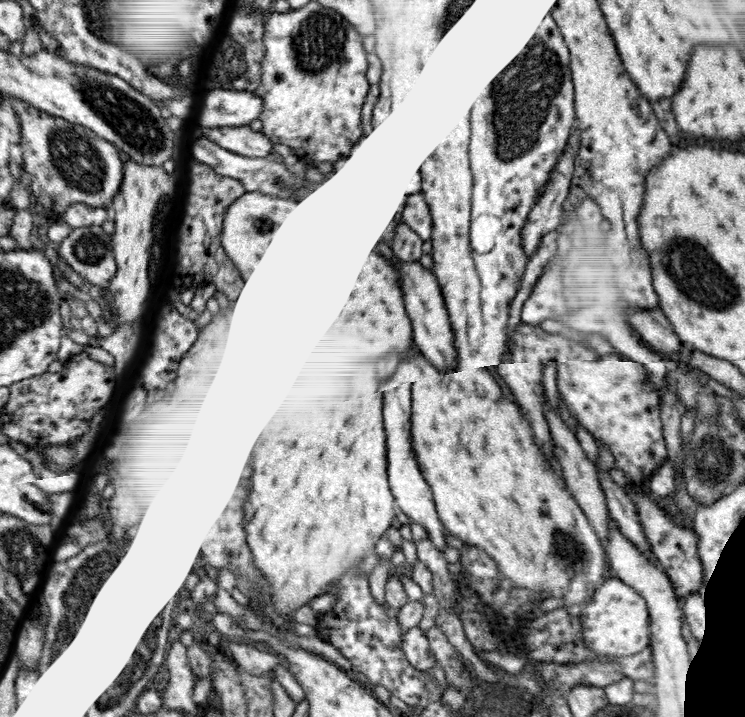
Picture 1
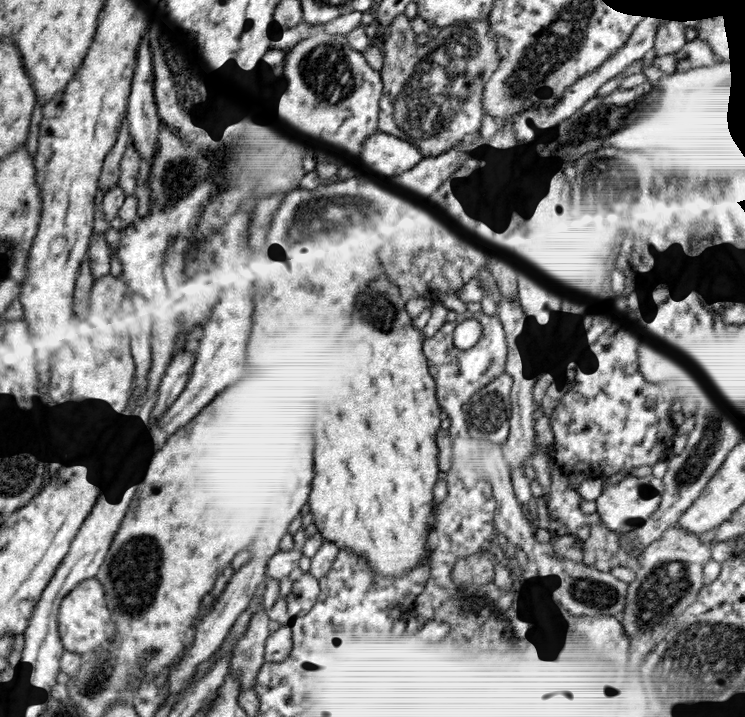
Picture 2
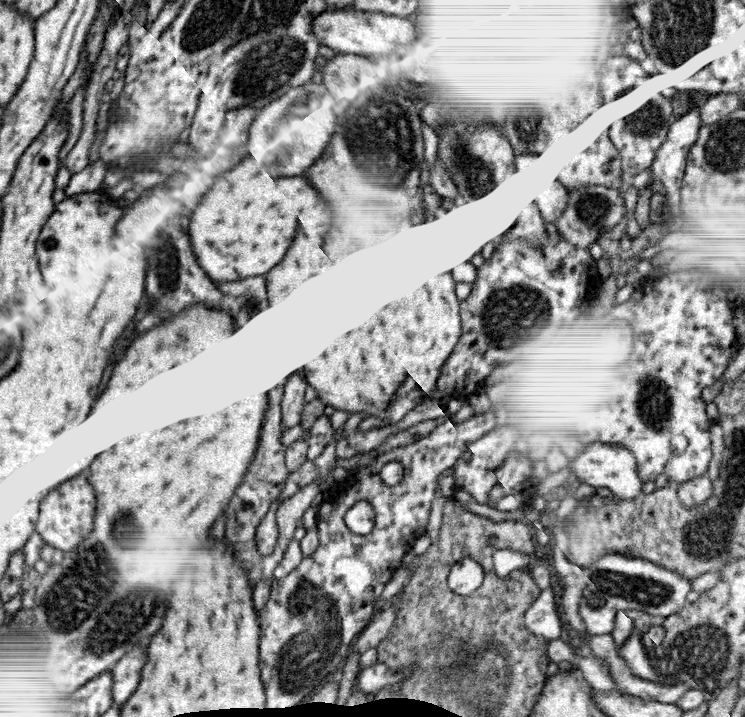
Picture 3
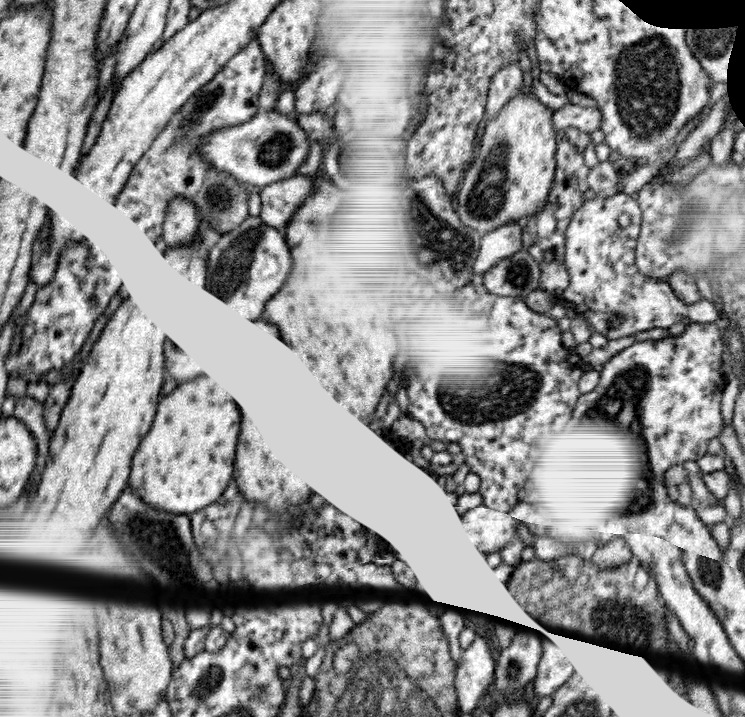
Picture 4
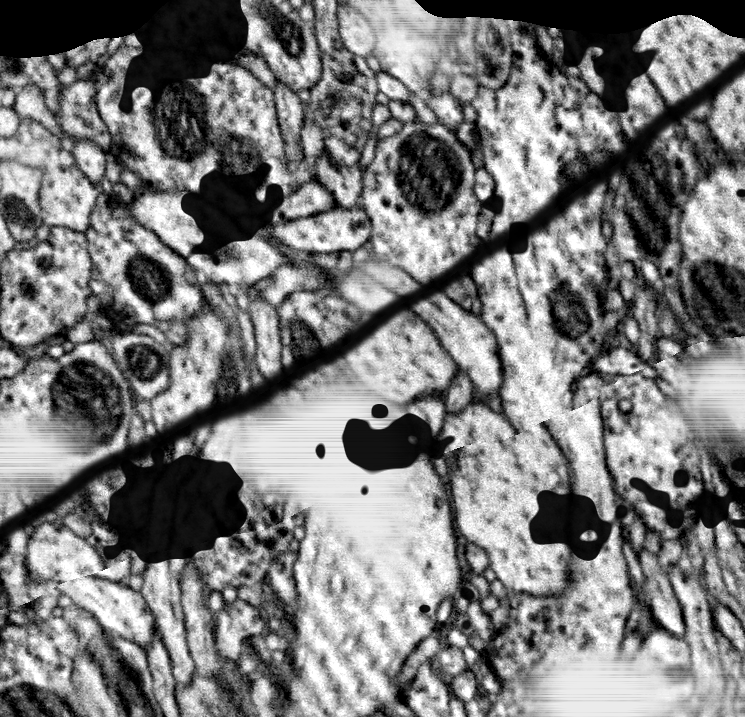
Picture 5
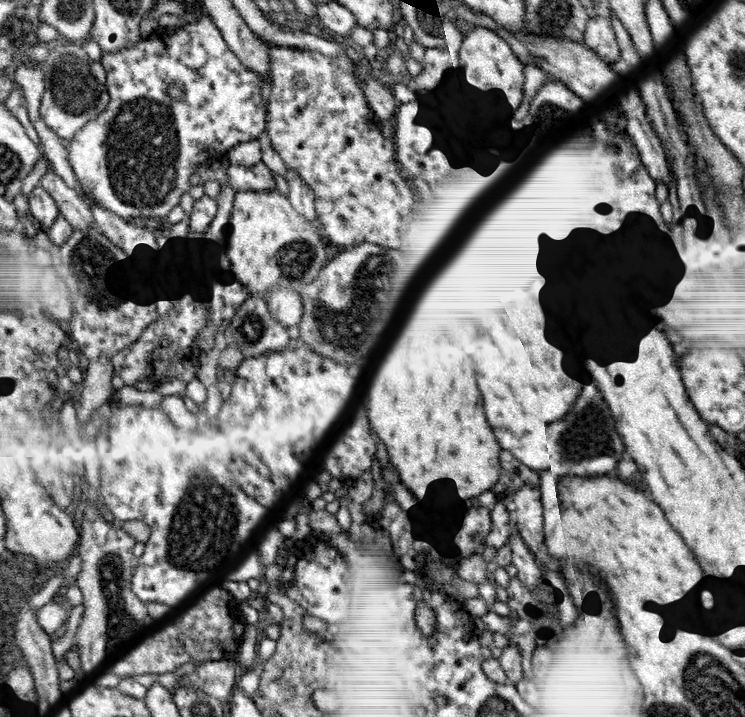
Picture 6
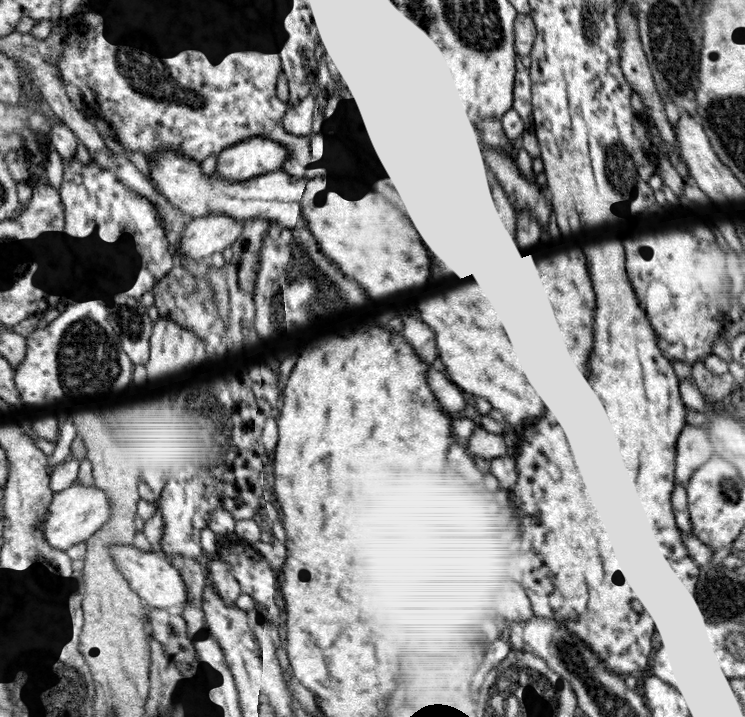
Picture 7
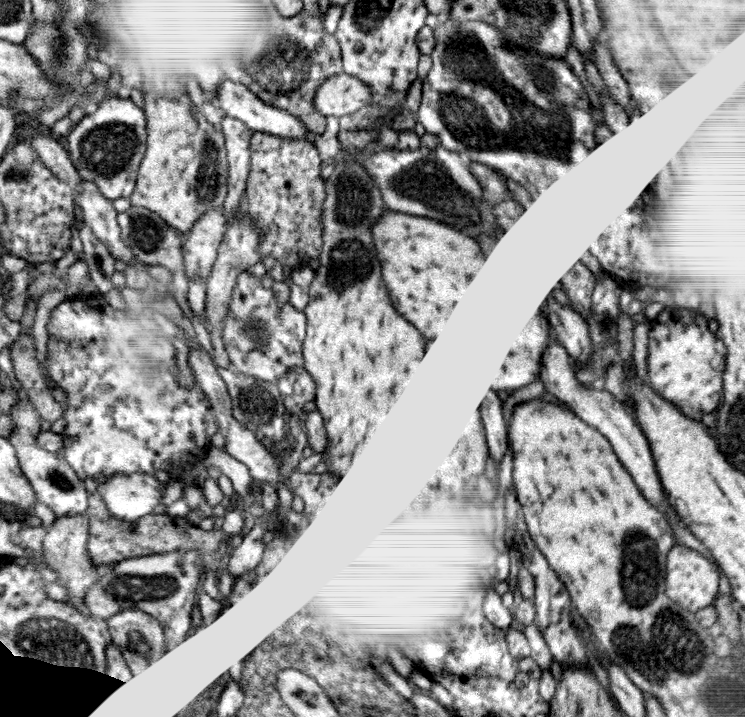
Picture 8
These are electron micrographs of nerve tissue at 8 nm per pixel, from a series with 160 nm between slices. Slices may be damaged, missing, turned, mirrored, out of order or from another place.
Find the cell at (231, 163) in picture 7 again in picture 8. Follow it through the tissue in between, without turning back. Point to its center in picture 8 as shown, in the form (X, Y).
(339, 95)

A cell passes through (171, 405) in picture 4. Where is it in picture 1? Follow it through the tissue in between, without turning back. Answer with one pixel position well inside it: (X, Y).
(358, 299)

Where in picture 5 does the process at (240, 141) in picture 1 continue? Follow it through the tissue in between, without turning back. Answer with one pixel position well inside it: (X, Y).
(398, 281)

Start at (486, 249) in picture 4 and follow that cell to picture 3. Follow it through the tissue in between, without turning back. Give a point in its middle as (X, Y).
(549, 199)

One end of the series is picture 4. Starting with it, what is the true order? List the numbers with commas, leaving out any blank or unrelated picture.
4, 6, 3, 8, 2, 1, 5, 7

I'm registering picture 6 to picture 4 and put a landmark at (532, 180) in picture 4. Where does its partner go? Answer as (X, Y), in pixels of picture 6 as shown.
(254, 231)

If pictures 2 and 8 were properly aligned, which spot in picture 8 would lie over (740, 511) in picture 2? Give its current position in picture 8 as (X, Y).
(7, 516)

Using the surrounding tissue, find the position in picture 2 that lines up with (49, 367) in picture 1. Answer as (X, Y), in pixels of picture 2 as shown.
(634, 374)

